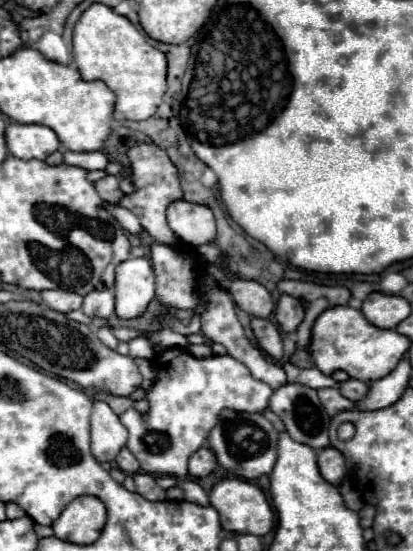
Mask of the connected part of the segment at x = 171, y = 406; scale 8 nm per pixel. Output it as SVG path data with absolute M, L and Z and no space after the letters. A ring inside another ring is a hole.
M178 347L164 349L160 355L176 357L154 361L154 383L150 389L136 391L140 393L136 399L146 399L150 403L150 411L140 417L136 409L126 409L120 415L120 421L128 429L126 447L134 457L138 457L142 471L184 479L188 475L190 455L208 441L210 429L220 421L220 413L224 409L262 413L268 407L272 389L270 385L254 379L248 367L230 355L196 359L186 349Z

